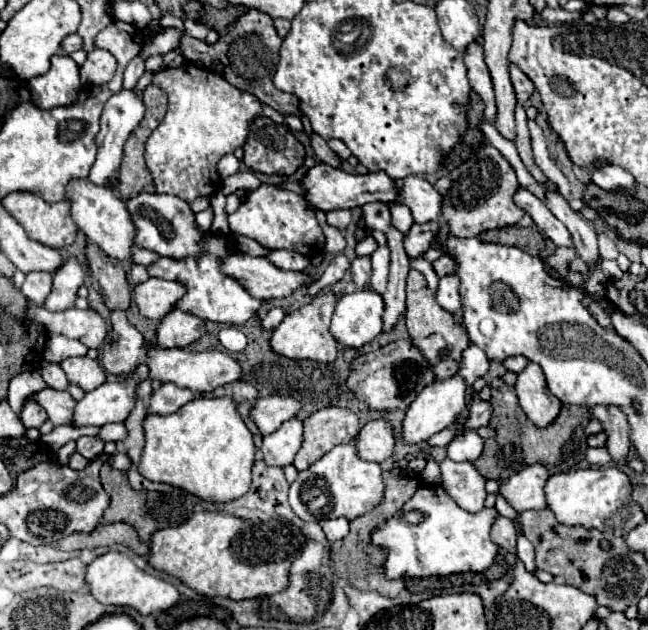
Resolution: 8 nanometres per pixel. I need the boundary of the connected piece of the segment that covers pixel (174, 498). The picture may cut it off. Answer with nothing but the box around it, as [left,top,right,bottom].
[101,464,195,544]

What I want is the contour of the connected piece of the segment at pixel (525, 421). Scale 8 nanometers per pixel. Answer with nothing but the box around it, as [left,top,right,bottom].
[475,378,591,482]

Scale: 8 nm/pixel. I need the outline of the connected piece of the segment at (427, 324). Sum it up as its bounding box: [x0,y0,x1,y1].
[407,270,471,380]

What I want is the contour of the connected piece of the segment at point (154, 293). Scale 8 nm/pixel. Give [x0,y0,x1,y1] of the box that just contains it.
[135,278,187,318]

